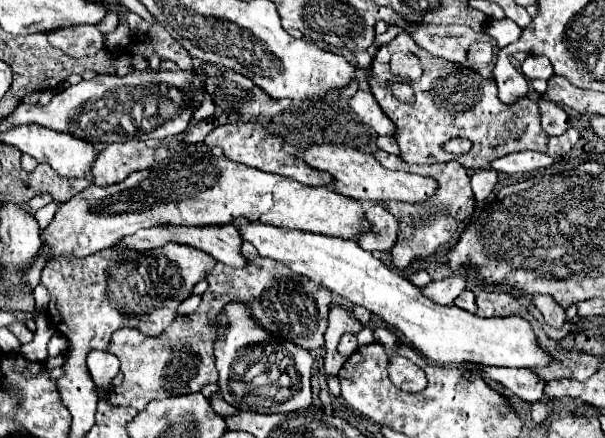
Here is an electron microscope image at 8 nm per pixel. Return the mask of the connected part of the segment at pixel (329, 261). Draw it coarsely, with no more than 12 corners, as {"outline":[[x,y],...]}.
{"outline":[[240,227],[430,363],[544,367],[522,317],[424,297],[356,241]]}

